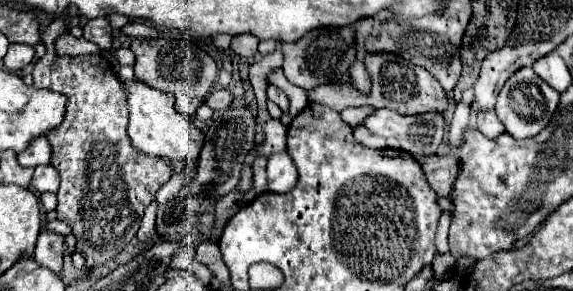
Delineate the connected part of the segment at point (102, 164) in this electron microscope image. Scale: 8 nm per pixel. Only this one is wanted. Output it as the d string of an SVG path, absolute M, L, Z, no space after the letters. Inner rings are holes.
M58 17L54 23L46 27L42 35L42 43L46 45L46 55L36 61L32 75L34 75L36 89L60 91L68 99L62 123L46 133L52 145L50 165L60 173L60 189L56 193L58 195L56 217L72 229L72 235L76 237L76 251L84 255L86 265L96 267L112 261L136 235L146 205L154 199L156 191L172 177L172 167L162 157L142 155L130 145L130 139L126 135L128 123L122 117L122 115L128 115L122 83L114 75L112 65L102 55L82 55L82 57L56 55L54 41L58 35L66 33L66 23L68 23L66 17Z

